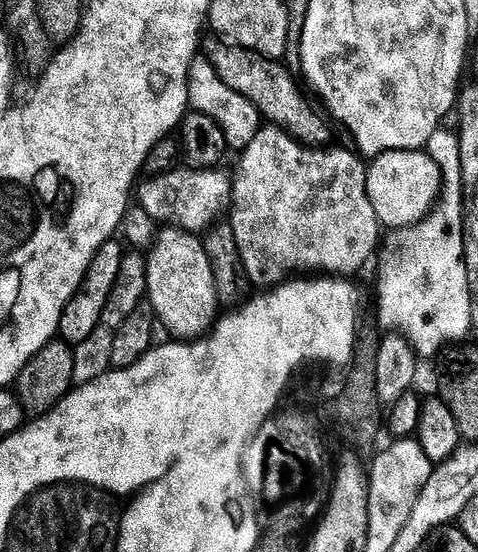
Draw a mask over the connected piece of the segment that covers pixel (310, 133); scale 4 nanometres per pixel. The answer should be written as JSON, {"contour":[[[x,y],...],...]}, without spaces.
{"contour":[[[240,47],[223,50],[218,55],[217,61],[215,60],[216,71],[226,84],[237,93],[249,98],[268,120],[270,117],[275,124],[290,129],[294,133],[290,134],[300,142],[304,143],[307,140],[315,145],[321,145],[329,137],[330,122],[313,110],[312,103],[301,94],[296,79],[284,67],[286,66],[280,61],[269,60]]]}

